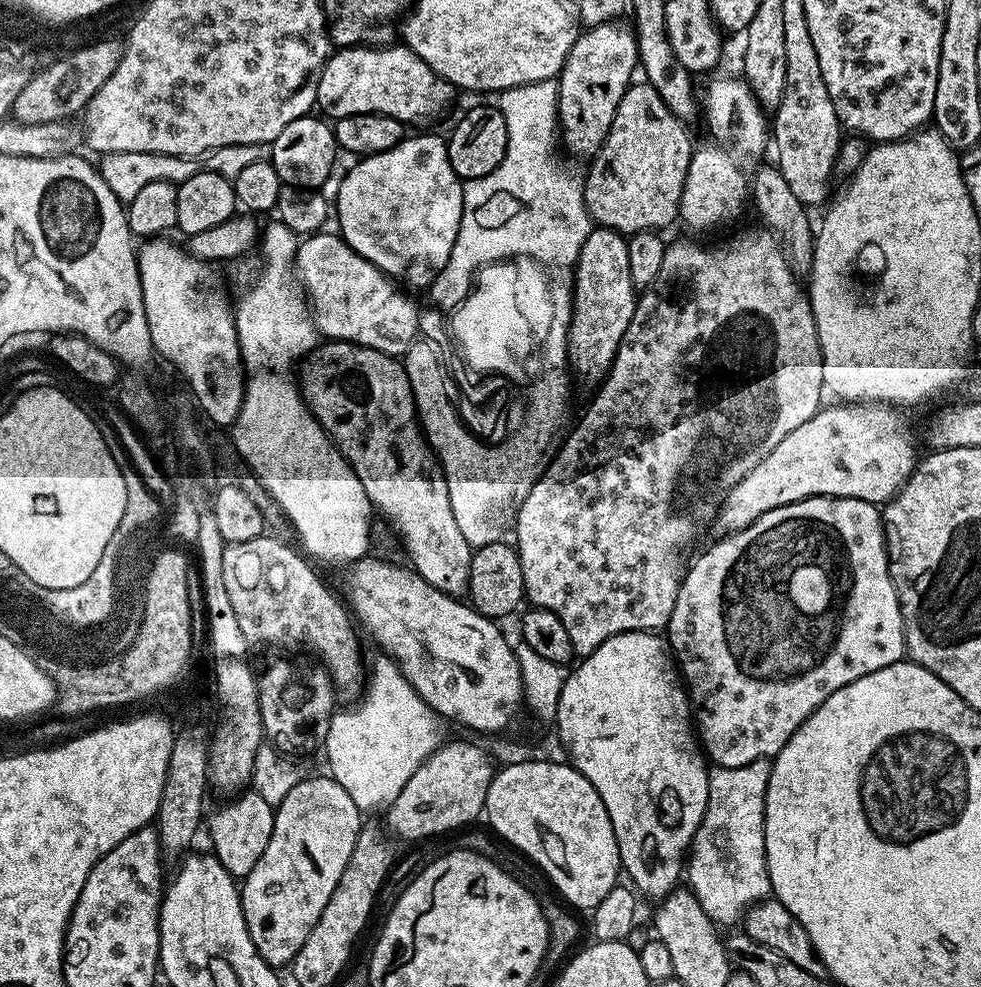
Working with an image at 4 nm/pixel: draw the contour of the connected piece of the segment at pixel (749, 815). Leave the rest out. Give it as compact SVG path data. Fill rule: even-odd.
M768 758L755 760L746 766L716 766L709 771L708 805L686 857L686 884L698 898L702 910L706 910L706 914L717 925L732 924L735 920L736 923L743 921L744 913L752 905L760 900L769 899L772 883L764 845L764 807L771 773L772 760Z

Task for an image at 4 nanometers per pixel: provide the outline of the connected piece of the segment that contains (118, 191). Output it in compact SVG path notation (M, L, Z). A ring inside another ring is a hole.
M243 144L242 146L222 146L218 150L204 156L179 156L178 154L158 154L157 152L106 152L99 157L98 171L100 176L114 190L114 194L122 202L130 201L134 194L142 191L149 182L170 182L177 186L186 183L199 172L216 172L228 180L236 179L246 166L254 162L262 162L272 155L271 144Z

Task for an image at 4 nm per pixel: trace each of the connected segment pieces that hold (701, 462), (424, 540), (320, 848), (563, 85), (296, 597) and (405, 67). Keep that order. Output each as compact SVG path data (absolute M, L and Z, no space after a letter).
M755 227L726 241L721 248L703 248L688 240L668 244L666 258L662 258L662 270L658 270L654 285L656 301L652 304L652 312L637 310L634 318L630 318L630 326L626 326L626 334L622 334L608 375L595 389L596 397L589 402L588 409L573 426L572 433L565 438L556 457L547 461L518 510L514 525L514 547L520 553L527 603L531 607L545 608L558 614L558 618L562 618L562 626L566 626L570 634L573 653L581 657L590 655L594 649L602 646L602 642L623 632L659 633L667 629L670 614L674 614L674 602L678 598L682 579L680 552L686 551L699 538L700 531L715 521L720 503L729 490L742 482L742 478L746 478L746 474L750 474L750 470L754 470L754 466L758 466L758 462L762 462L762 458L766 458L766 454L770 454L770 450L774 450L774 446L778 446L778 442L790 434L790 430L798 430L802 422L809 420L822 407L820 395L826 392L822 374L824 355L818 342L812 301L788 264L780 241L767 228Z
M345 340L324 342L299 365L298 387L306 407L327 430L332 443L344 455L344 461L351 466L354 474L358 474L358 482L362 482L362 490L366 490L369 505L375 511L377 508L400 535L412 571L434 586L434 590L442 590L442 594L447 596L463 597L468 591L474 550L469 547L466 534L458 530L458 522L454 522L444 470L428 447L418 423L413 388L410 378L406 378L403 363L397 357L366 346L348 344Z
M323 775L302 779L274 808L276 817L270 843L262 858L258 858L258 866L243 877L240 888L240 905L250 938L260 957L277 970L283 969L283 964L284 967L291 965L298 950L302 950L302 942L306 942L310 930L322 918L322 910L326 910L326 902L330 902L330 894L334 894L334 886L338 886L338 878L342 878L342 870L346 870L346 862L354 854L354 842L362 827L362 813L354 806L354 798L331 775Z
M619 19L608 20L605 24L594 24L591 25L587 30L588 32L581 31L576 37L574 46L570 50L570 54L566 58L566 62L562 66L558 77L558 83L560 89L558 90L558 114L560 115L560 127L559 131L562 133L562 144L569 148L576 156L588 156L587 158L595 157L596 153L600 151L601 146L604 144L604 139L606 134L610 134L610 126L614 122L614 114L618 110L618 102L622 102L622 98L626 94L626 90L633 83L634 77L632 75L637 75L638 72L638 46L636 45L636 30L631 23L620 24Z
M271 535L250 538L250 542L234 542L227 545L222 554L222 579L226 582L226 594L234 605L234 615L238 617L242 634L246 634L249 645L252 646L277 644L280 648L309 648L321 660L319 663L328 672L339 699L359 701L366 687L366 660L364 664L360 640L352 629L354 622L349 611L341 599L338 596L336 598L324 585L323 578L311 568L313 565L295 547L292 549L290 545L275 540Z
M407 46L396 47L336 48L324 64L322 78L318 78L316 108L332 122L350 114L371 112L398 118L406 126L428 124L438 119L452 104L452 85L434 74L414 50Z

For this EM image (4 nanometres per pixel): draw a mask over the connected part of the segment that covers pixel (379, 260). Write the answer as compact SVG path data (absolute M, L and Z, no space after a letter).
M409 135L398 146L382 154L357 159L355 163L341 178L336 200L334 196L334 220L340 223L339 235L354 251L362 254L362 258L401 285L409 289L431 289L442 266L450 262L450 250L454 250L454 238L458 238L464 209L464 181L454 166L450 166L445 137Z

